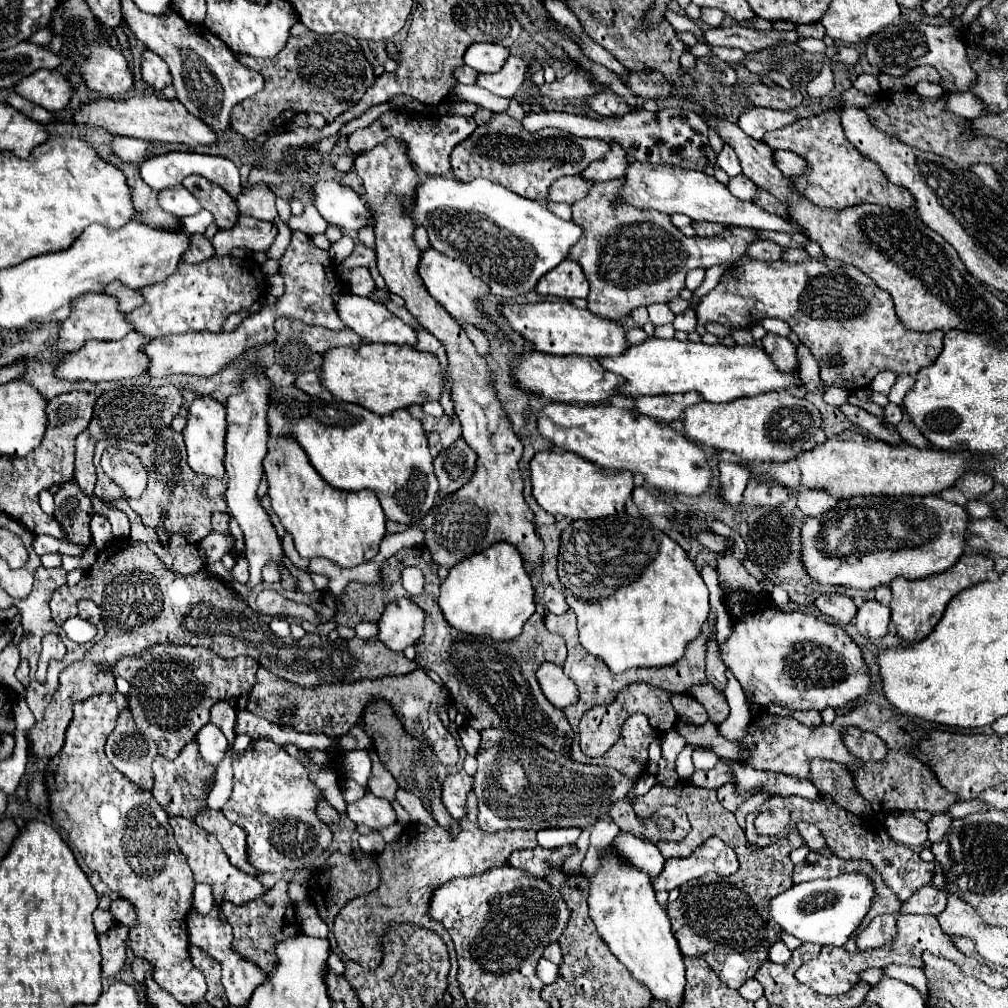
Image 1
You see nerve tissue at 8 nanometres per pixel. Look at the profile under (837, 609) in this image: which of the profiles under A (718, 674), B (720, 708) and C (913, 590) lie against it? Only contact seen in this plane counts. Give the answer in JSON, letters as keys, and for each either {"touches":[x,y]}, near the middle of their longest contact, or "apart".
{"A":"apart","B":"apart","C":"apart"}

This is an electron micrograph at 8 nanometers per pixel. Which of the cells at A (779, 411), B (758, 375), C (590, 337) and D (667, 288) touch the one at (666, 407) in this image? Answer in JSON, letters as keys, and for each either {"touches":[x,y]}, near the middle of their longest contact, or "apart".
{"A":{"touches":[689,406]},"B":{"touches":[671,394]},"C":"apart","D":"apart"}

